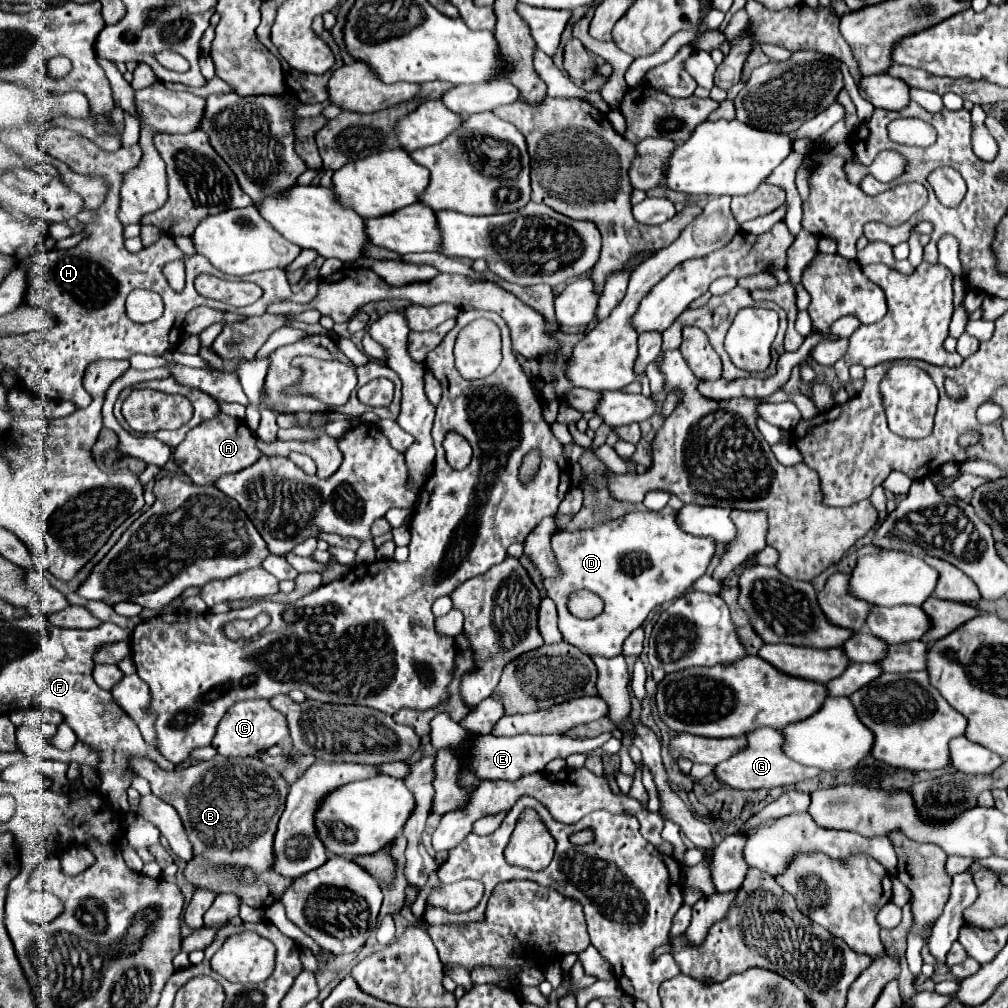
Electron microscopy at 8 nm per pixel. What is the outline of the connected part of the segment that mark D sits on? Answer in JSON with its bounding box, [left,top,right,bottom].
[544,506,716,658]

